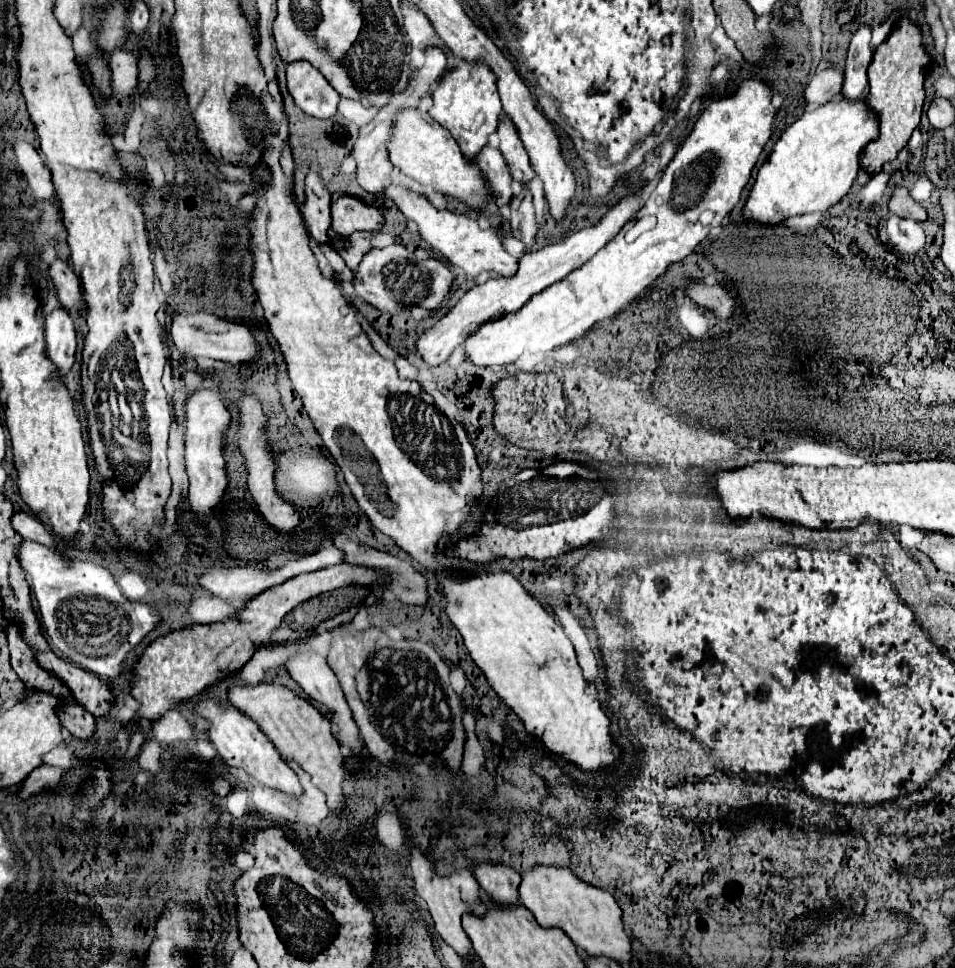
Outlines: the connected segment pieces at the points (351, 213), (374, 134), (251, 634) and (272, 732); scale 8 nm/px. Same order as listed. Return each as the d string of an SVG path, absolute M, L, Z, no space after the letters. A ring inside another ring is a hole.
M343 193L331 195L331 219L333 231L343 237L353 231L379 231L383 227L383 215L377 207Z
M397 97L393 103L381 107L379 113L373 117L373 121L369 121L365 127L359 129L359 137L353 145L353 157L357 163L357 181L361 189L371 195L383 193L391 185L393 165L387 161L385 145L387 145L387 133L391 133L391 117L395 117L395 109L403 109L403 107L417 107L417 101L409 101L407 97Z
M341 563L335 567L319 569L313 573L305 573L295 577L289 583L283 583L259 597L253 597L247 607L237 615L239 621L225 621L225 623L211 623L211 625L195 625L191 629L173 631L165 637L153 641L145 653L141 655L139 663L135 665L133 689L131 695L141 701L139 717L147 717L151 721L159 719L163 713L203 693L205 687L217 683L219 679L239 671L255 653L255 643L269 643L269 641L293 641L297 639L293 633L281 633L283 617L295 609L299 603L309 601L321 593L329 593L341 587L349 587L355 581L359 583L381 583L381 577L367 569L355 567L349 563Z
M259 683L259 685L233 685L227 689L229 703L239 711L247 713L253 721L259 723L263 733L271 739L277 751L283 757L295 759L309 775L311 781L327 795L327 807L331 811L345 809L345 795L341 789L343 783L343 751L339 743L331 735L331 723L325 715L321 715L311 703L293 693L283 685Z

